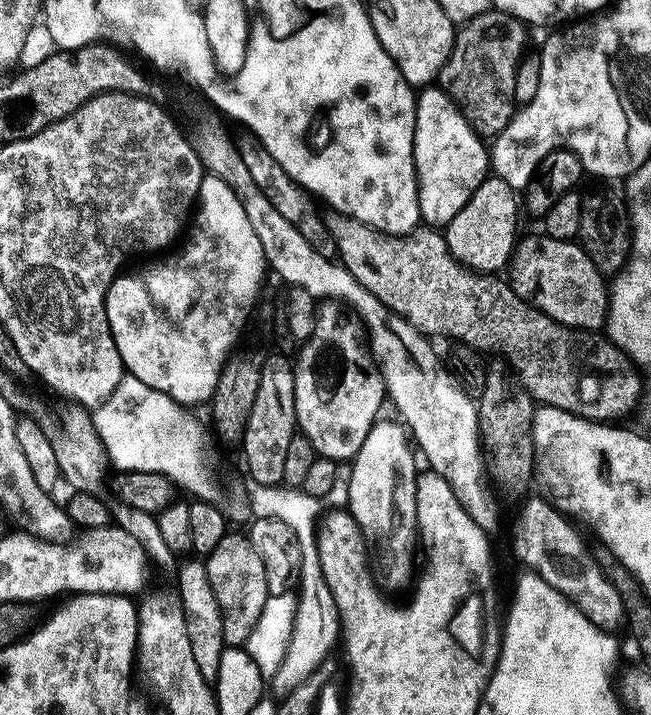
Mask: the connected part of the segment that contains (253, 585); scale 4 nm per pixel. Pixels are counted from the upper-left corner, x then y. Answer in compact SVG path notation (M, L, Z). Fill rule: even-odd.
M225 534L222 542L218 542L218 546L207 553L206 567L220 613L228 616L224 643L228 646L244 646L247 645L258 618L262 618L262 610L270 593L266 582L266 566L262 566L262 558L258 558L258 550L254 550L251 539L247 535L232 535Z

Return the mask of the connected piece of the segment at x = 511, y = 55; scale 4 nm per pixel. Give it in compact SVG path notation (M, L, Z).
M499 10L483 12L457 31L452 52L440 71L439 87L456 103L457 110L481 138L499 136L518 111L514 78L525 51L524 31L525 25L515 16Z

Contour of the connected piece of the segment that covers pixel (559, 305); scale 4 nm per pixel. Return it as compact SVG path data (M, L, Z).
M543 234L517 243L510 261L510 287L517 296L570 329L600 330L608 319L609 285L604 284L601 265L588 257L579 243L555 240Z

